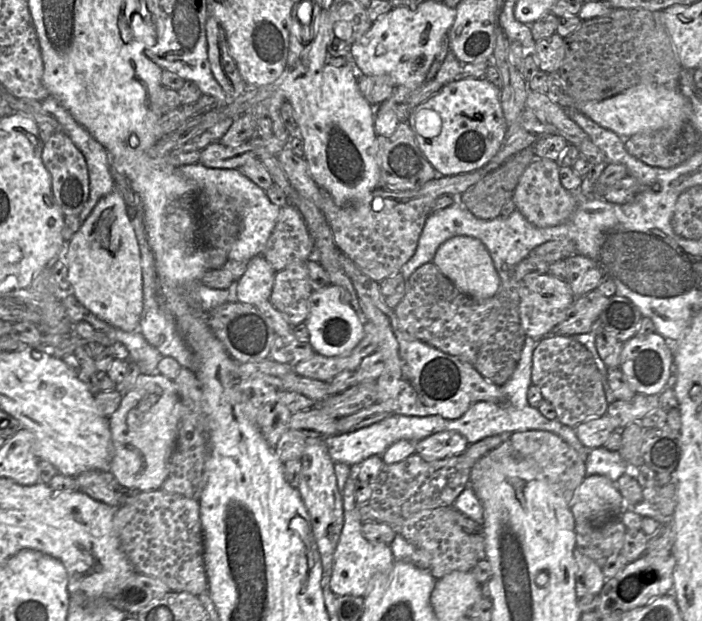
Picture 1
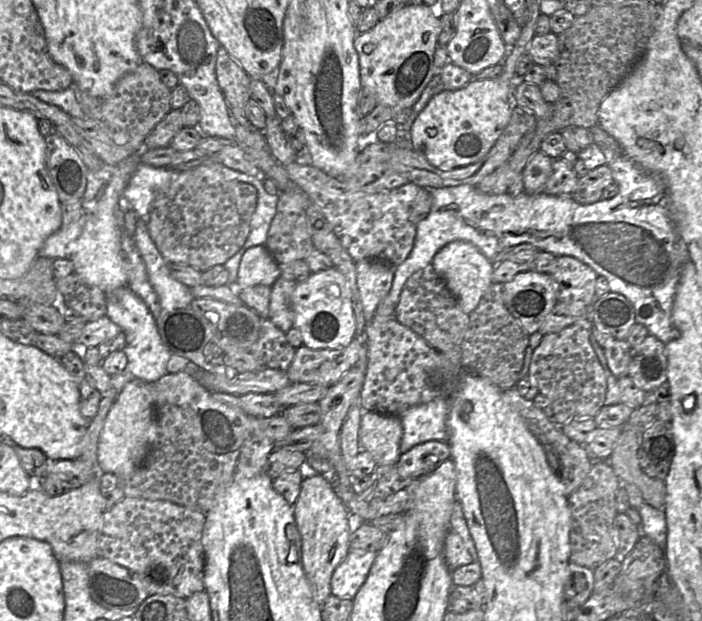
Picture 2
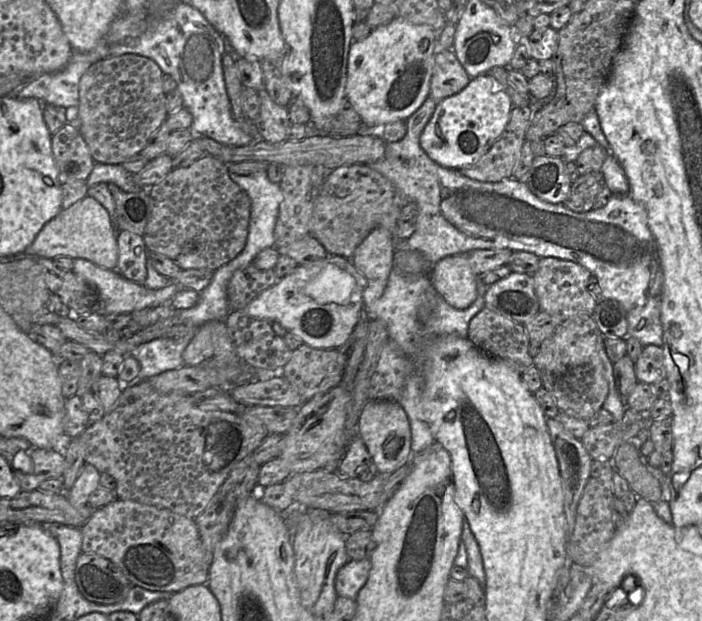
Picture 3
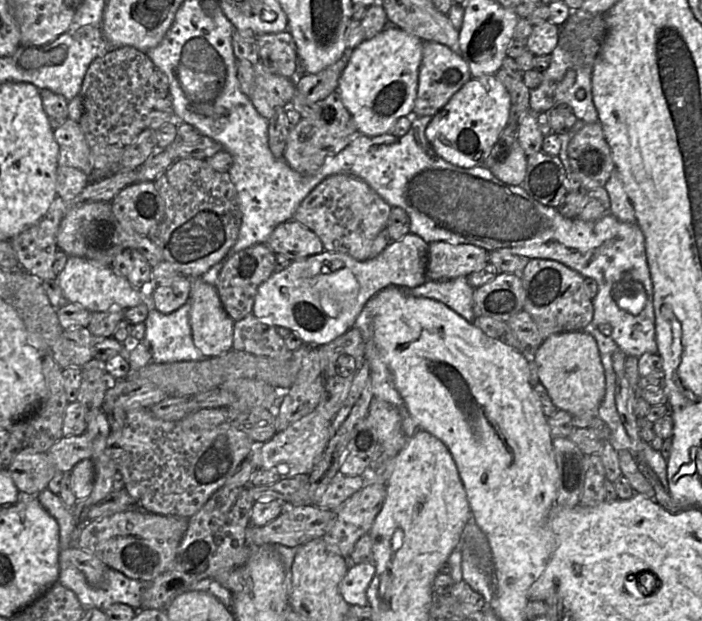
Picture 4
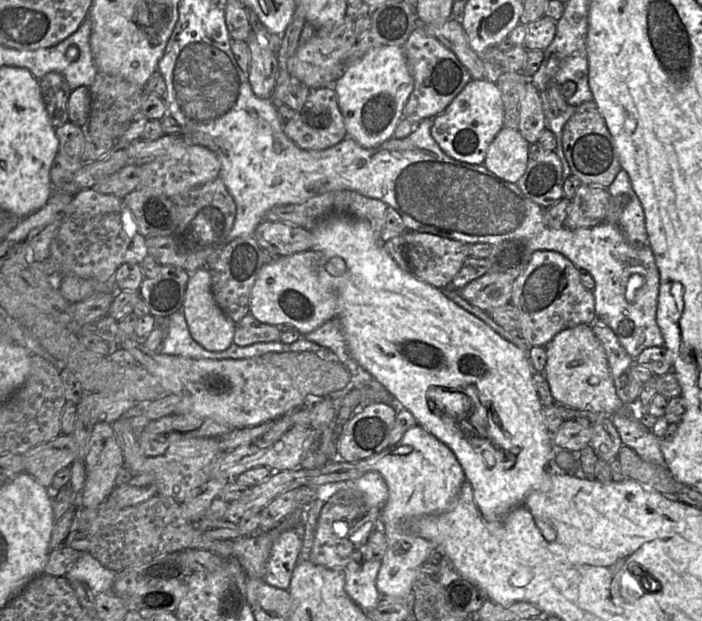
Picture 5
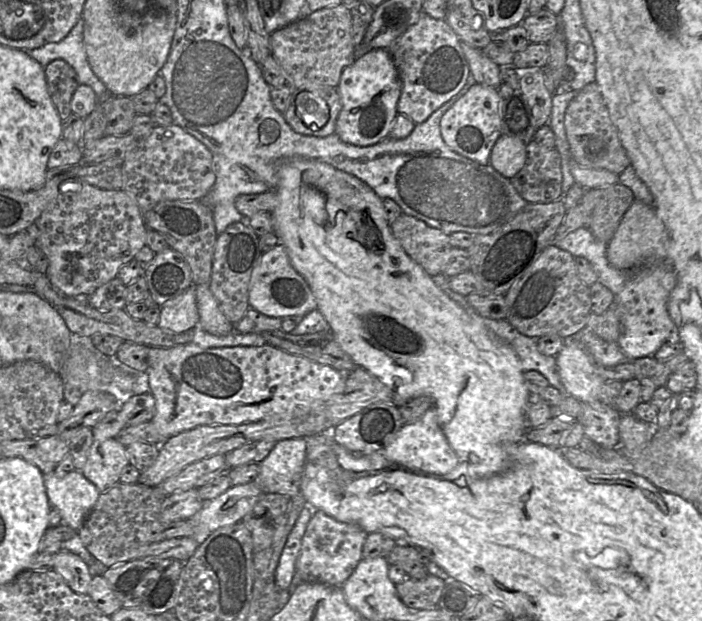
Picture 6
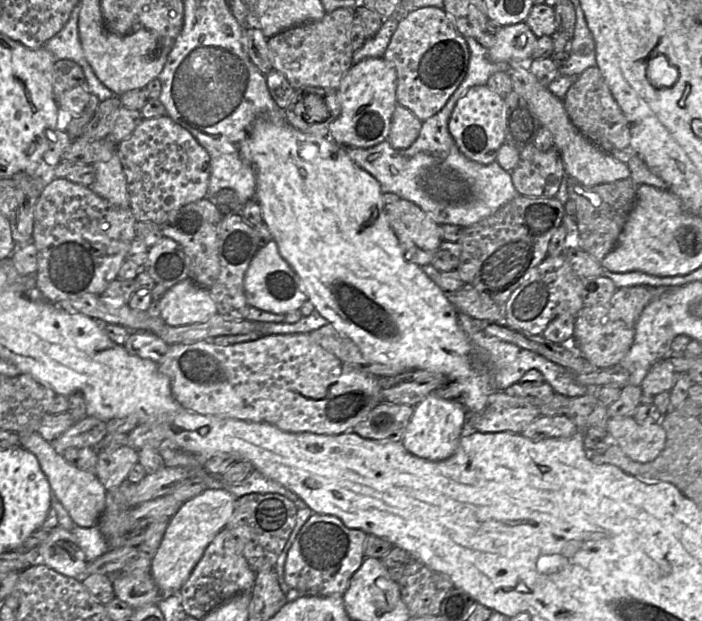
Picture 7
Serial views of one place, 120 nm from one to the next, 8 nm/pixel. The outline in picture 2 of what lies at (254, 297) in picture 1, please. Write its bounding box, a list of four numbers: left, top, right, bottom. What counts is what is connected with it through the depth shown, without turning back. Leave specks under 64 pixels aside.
[236,246,281,290]

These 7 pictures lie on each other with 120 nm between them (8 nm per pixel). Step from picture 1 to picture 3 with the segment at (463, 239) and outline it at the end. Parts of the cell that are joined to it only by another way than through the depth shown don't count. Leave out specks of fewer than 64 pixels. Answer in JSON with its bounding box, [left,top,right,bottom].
[429,255,479,309]

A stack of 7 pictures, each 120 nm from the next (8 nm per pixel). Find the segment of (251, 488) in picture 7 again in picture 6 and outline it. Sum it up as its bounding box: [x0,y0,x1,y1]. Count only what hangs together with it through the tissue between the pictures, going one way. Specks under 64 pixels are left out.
[254,438,306,497]

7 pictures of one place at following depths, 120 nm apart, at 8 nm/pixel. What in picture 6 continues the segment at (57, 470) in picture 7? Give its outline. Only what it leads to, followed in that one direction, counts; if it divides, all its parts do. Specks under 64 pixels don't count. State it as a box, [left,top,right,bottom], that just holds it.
[44,471,100,530]

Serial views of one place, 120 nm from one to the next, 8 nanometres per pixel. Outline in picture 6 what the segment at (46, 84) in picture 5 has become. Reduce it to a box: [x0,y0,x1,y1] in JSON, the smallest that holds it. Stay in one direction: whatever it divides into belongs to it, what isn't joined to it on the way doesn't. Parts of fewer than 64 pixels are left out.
[45,59,79,122]

